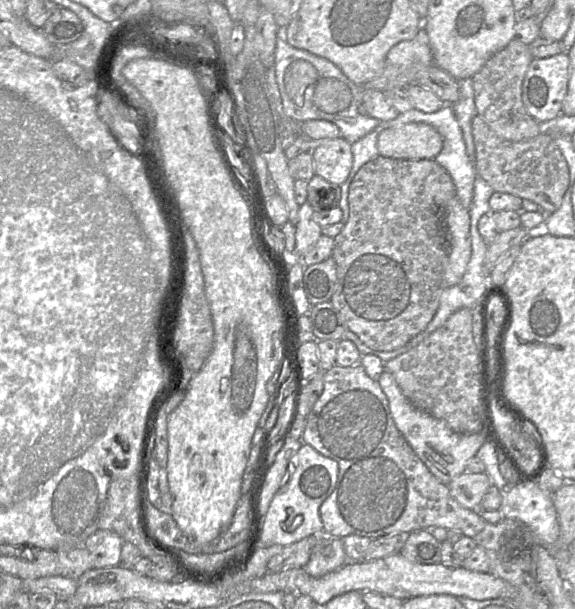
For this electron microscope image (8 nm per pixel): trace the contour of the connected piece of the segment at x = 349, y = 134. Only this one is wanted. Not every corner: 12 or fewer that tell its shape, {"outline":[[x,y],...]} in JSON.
{"outline":[[274,52],[283,114],[330,121],[353,144],[381,121],[357,110],[362,87],[329,60]]}

